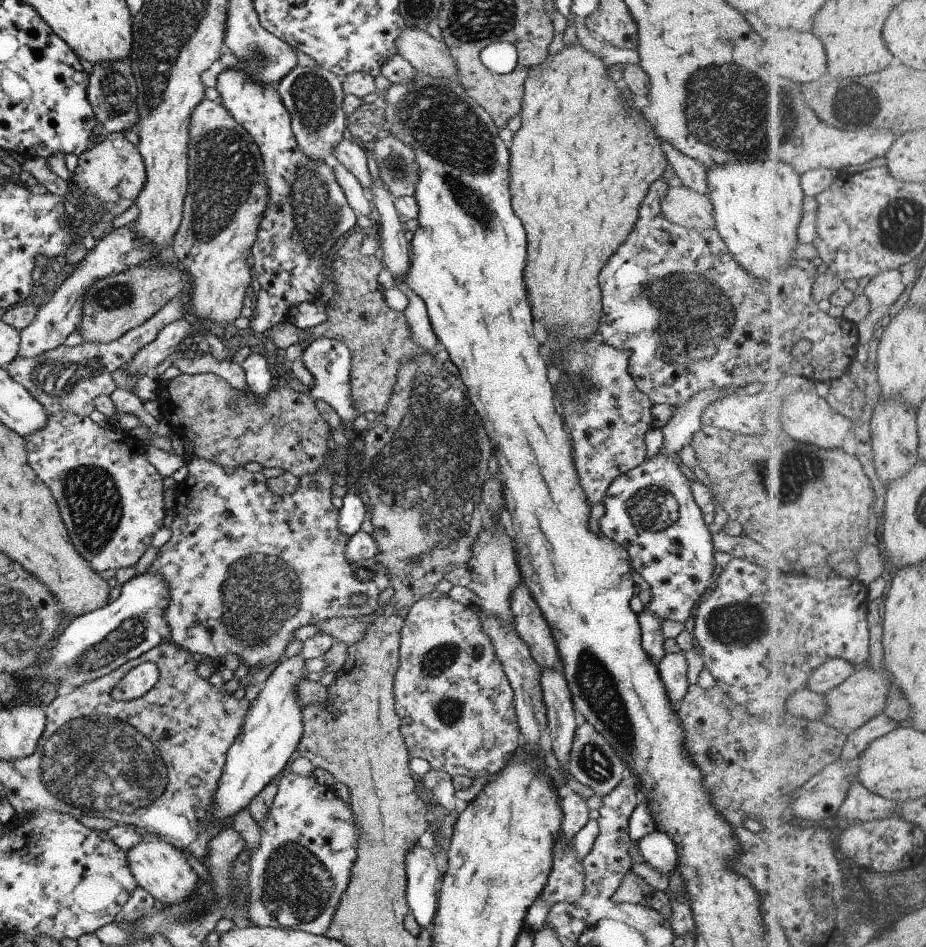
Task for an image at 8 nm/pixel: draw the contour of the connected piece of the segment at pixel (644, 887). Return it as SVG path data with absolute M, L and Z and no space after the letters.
M627 871L623 876L614 898L620 903L640 904L662 914L665 918L672 916L672 908L664 892L651 888L641 877Z

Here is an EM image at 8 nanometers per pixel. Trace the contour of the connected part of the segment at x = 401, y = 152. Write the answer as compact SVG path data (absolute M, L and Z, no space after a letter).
M386 129L368 145L378 168L378 176L392 198L413 197L418 179L418 164L411 147Z

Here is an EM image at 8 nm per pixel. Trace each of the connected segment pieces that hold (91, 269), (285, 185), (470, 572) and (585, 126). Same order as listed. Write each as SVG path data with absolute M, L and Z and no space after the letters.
M131 225L111 229L86 252L84 258L76 264L75 269L54 290L50 300L37 309L31 324L19 331L17 355L31 358L62 345L65 338L78 328L82 319L82 300L86 289L103 277L120 273L139 263L145 264L157 254L158 250L154 244L146 243L138 237Z
M223 69L216 77L214 87L219 94L222 107L239 123L254 143L258 146L268 199L261 220L258 224L255 240L250 248L251 273L255 279L256 299L253 300L253 316L250 318L246 334L262 337L274 324L287 321L289 307L303 301L319 298L319 286L325 280L319 272L325 260L324 256L339 236L343 236L353 224L357 214L343 195L342 189L333 177L332 169L324 162L312 161L297 148L295 137L290 127L290 118L281 104L278 92L271 86L262 87L261 83L250 79L243 71Z
M482 520L481 530L489 533L487 542L481 542L478 536L475 537L470 546L469 560L463 565L450 568L445 572L444 579L451 582L452 586L465 586L467 590L479 596L478 610L496 614L500 618L499 621L513 625L509 597L510 592L517 586L519 572L511 550L511 538L505 534L503 526L497 524L497 520L493 520L491 526L487 526L487 522Z
M577 41L565 45L553 55L547 54L539 64L528 70L528 75L524 80L520 113L518 114L520 116L520 126L512 134L511 146L508 148L510 205L515 216L520 220L521 226L526 232L526 240L529 242L527 244L527 266L523 270L523 276L525 276L527 292L529 292L529 298L531 298L531 314L541 314L537 318L543 320L543 328L547 330L547 340L539 348L539 352L545 354L547 358L549 358L553 348L561 348L563 344L567 344L565 347L568 347L571 340L575 340L575 338L591 337L593 334L598 334L597 326L601 314L599 271L605 261L633 230L638 219L641 201L645 198L649 185L661 177L668 166L664 152L660 149L660 140L655 136L646 118L641 112L637 112L635 108L627 108L623 104L621 92L617 90L615 84L619 84L621 90L623 90L623 86L621 83L613 82L607 75L609 68L609 66L605 66L601 58L585 50Z

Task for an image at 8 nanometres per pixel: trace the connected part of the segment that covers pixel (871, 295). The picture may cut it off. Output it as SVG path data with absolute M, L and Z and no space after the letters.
M893 269L870 279L863 294L871 301L872 310L877 310L879 306L888 308L891 304L895 304L903 292L905 284L901 280L901 272Z

